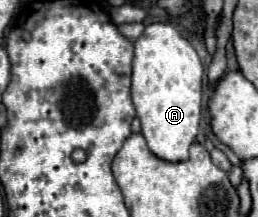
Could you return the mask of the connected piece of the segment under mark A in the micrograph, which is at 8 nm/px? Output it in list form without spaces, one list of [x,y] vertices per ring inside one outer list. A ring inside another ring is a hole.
[[[149,24],[135,42],[131,100],[141,120],[141,134],[157,158],[165,162],[189,158],[189,146],[195,142],[201,122],[201,96],[203,66],[195,48],[171,24]]]

